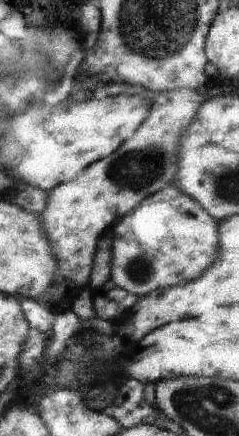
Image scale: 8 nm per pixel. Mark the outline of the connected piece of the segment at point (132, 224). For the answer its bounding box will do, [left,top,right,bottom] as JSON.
[111,184,221,297]

